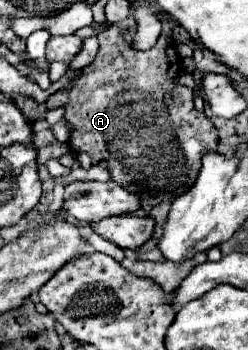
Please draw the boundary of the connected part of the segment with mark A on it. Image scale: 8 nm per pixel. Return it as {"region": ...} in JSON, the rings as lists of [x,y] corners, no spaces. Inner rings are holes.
{"region":[[[163,18],[163,32],[159,42],[147,50],[137,52],[131,48],[131,40],[123,34],[125,24],[111,24],[105,32],[99,34],[99,54],[93,64],[81,70],[75,86],[71,90],[61,90],[53,94],[45,104],[47,108],[65,108],[65,120],[71,124],[69,146],[73,152],[87,152],[93,164],[107,162],[111,180],[139,194],[141,208],[147,212],[163,200],[173,200],[175,196],[187,192],[201,170],[201,158],[207,152],[217,152],[219,134],[213,122],[197,112],[193,106],[193,88],[175,84],[181,72],[181,58],[173,50],[173,28],[167,18]],[[165,94],[171,94],[171,100],[165,102]]]}

